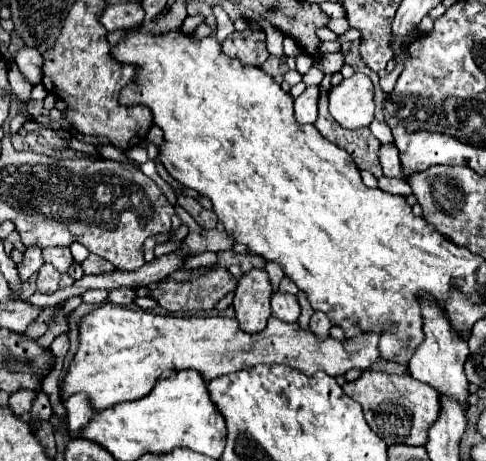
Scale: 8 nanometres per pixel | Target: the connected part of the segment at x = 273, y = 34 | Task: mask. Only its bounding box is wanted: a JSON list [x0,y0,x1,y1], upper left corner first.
[253,19,285,57]

